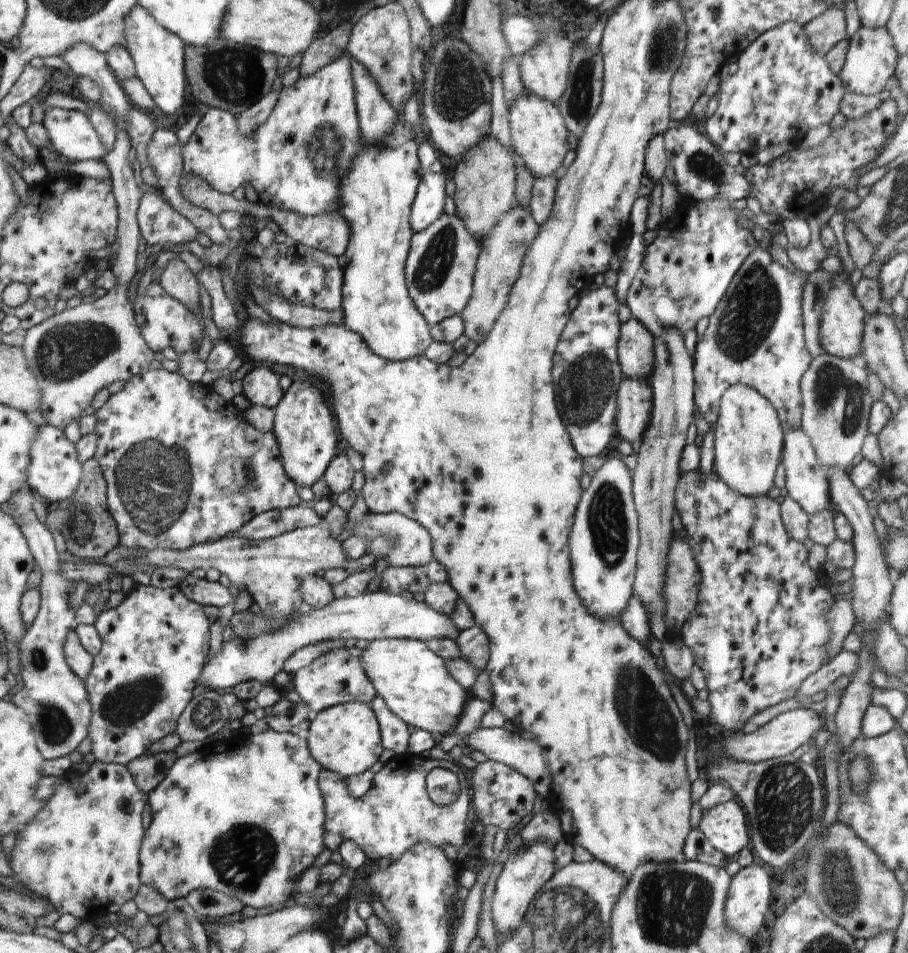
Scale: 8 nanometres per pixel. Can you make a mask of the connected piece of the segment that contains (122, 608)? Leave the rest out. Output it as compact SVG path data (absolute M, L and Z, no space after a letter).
M136 583L130 594L126 596L118 607L105 610L97 616L93 625L100 633L103 645L99 647L99 653L94 657L93 668L90 668L90 674L86 676L85 680L86 690L89 692L90 708L93 708L93 716L89 727L89 739L92 744L90 752L95 756L96 761L127 765L140 755L144 755L151 744L158 742L160 738L164 738L167 734L172 734L175 731L178 718L180 718L184 708L188 706L188 702L192 700L192 692L196 688L196 682L200 678L202 668L204 668L204 664L206 664L206 660L209 657L211 624L208 622L208 618L202 608L203 605L188 600L177 586L160 589L148 584L140 585L140 583Z

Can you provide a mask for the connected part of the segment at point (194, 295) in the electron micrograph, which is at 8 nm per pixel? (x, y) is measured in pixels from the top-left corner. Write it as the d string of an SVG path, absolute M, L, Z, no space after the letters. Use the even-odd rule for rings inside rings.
M180 257L168 262L160 276L159 283L172 298L179 300L188 310L196 312L201 306L198 282Z

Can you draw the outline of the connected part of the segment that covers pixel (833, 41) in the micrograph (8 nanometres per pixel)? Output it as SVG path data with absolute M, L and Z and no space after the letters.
M828 7L820 16L804 24L804 32L812 50L824 56L847 37L844 11Z

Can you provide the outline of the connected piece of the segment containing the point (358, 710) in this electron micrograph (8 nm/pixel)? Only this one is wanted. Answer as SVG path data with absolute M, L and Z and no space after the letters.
M352 701L337 704L310 716L309 736L310 754L323 769L335 772L343 779L362 774L378 762L382 748L382 736L376 716L367 703Z

